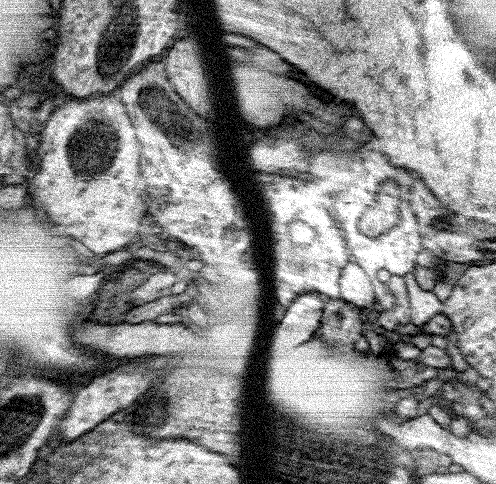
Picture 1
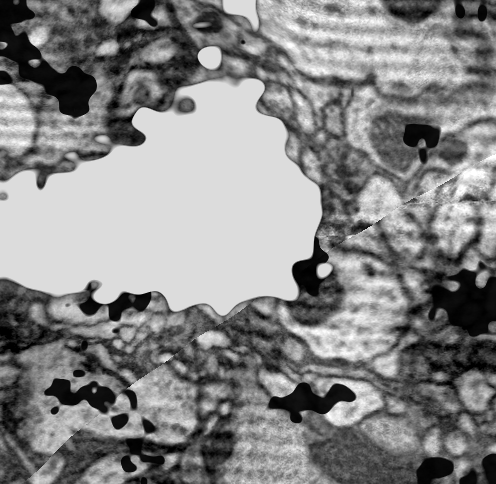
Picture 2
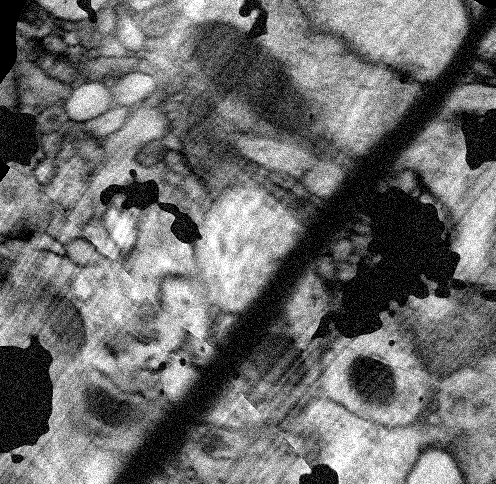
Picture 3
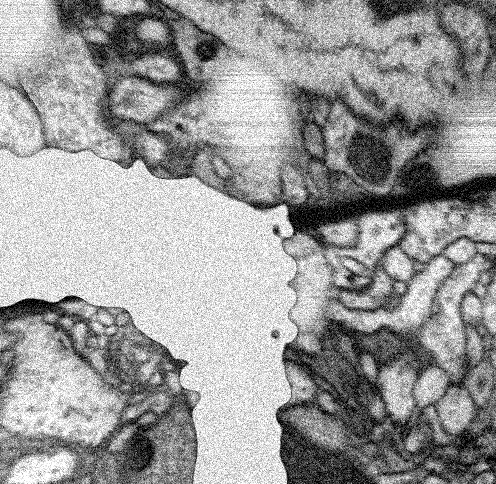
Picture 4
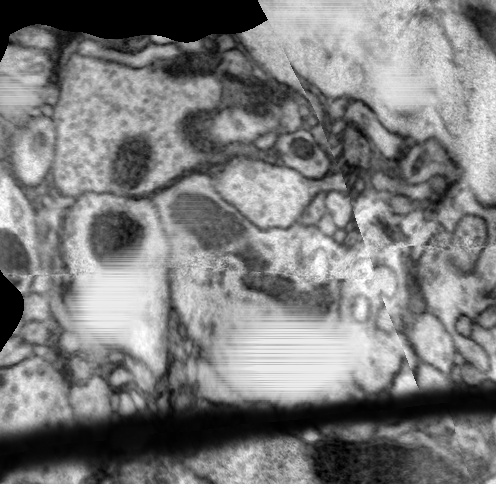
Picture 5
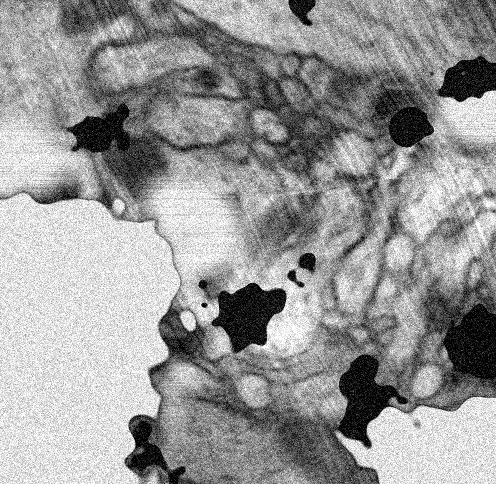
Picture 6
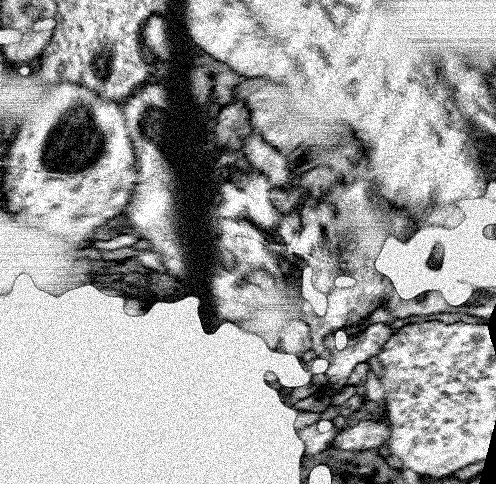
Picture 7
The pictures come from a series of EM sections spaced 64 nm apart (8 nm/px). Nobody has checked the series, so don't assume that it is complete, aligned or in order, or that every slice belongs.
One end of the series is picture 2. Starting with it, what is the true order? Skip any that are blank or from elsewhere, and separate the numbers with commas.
2, 4, 3, 6, 7, 5, 1

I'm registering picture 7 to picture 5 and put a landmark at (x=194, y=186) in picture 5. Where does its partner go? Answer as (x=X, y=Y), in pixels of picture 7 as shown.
(x=155, y=93)

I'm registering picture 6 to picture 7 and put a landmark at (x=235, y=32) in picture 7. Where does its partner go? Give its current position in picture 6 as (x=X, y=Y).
(x=254, y=18)

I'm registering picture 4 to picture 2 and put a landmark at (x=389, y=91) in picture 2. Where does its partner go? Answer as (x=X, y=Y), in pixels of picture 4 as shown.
(x=362, y=101)

